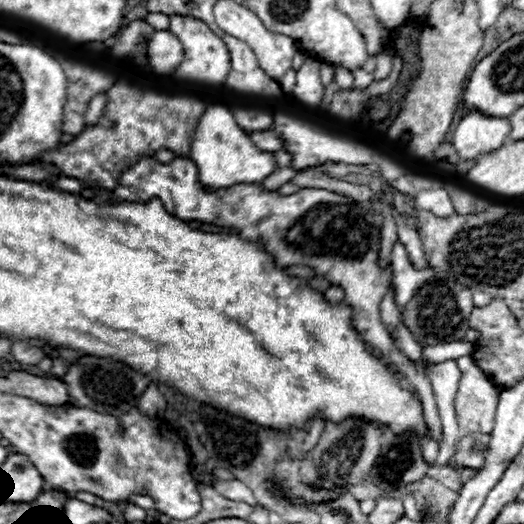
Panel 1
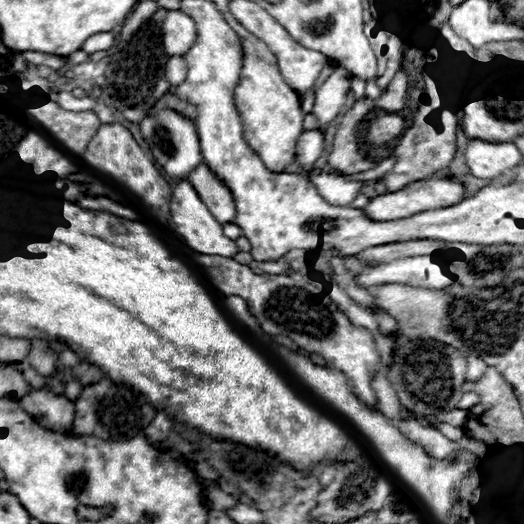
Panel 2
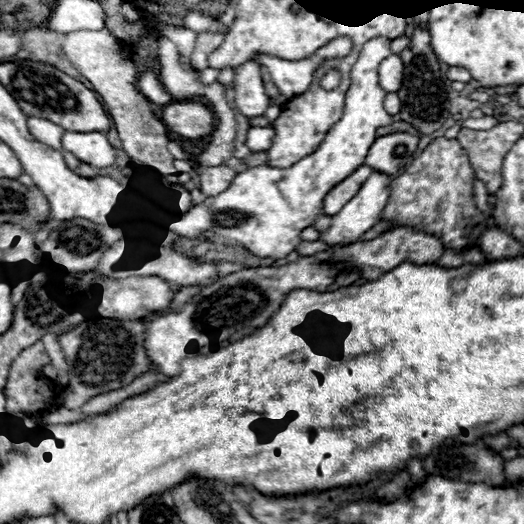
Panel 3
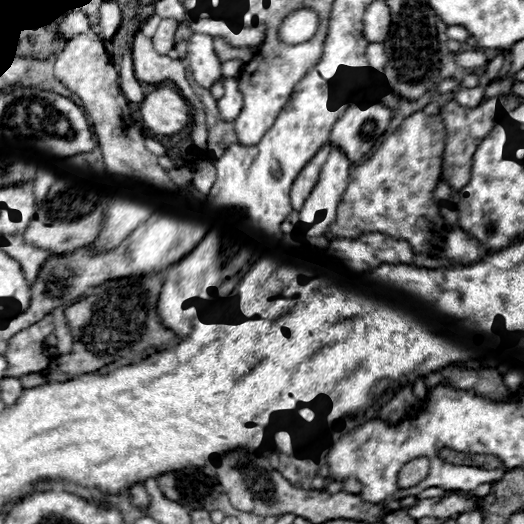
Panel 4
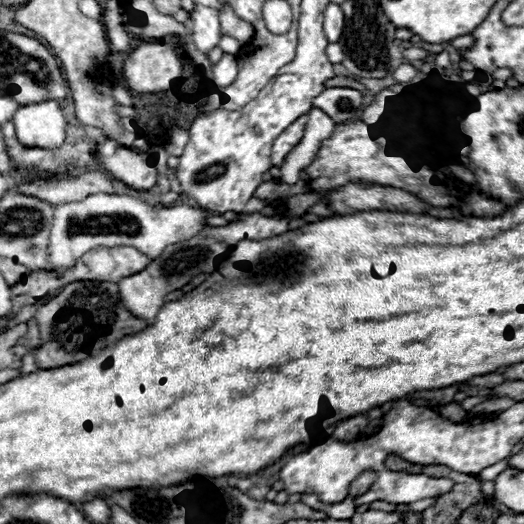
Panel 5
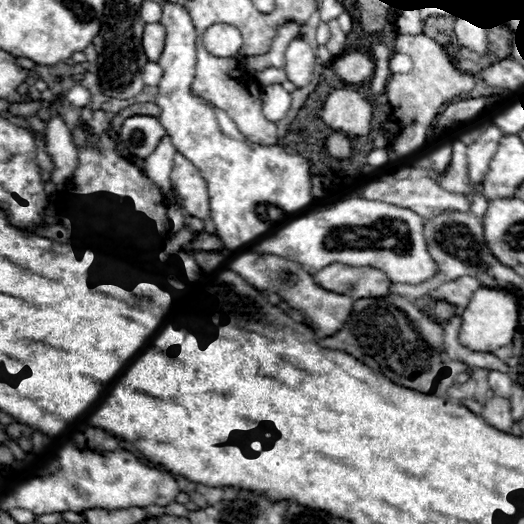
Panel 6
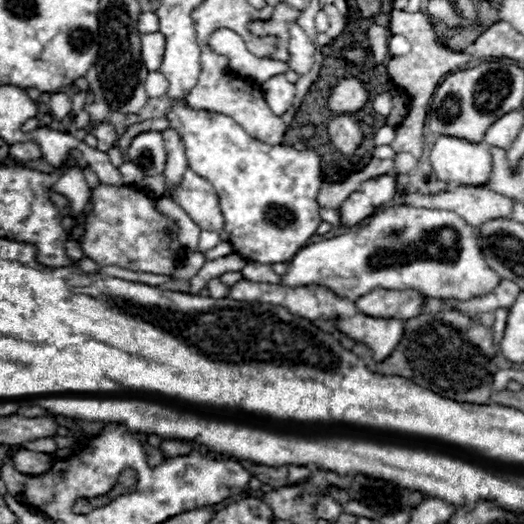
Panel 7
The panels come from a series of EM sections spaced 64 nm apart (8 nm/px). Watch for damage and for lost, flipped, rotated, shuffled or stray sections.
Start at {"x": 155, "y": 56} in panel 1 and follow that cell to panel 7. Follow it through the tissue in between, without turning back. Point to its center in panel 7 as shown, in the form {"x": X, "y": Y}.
{"x": 153, "y": 45}

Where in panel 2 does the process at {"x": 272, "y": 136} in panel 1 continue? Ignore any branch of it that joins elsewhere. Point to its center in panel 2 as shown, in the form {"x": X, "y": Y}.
{"x": 231, "y": 231}

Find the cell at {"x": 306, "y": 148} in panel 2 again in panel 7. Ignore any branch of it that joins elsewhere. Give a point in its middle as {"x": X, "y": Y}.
{"x": 280, "y": 95}

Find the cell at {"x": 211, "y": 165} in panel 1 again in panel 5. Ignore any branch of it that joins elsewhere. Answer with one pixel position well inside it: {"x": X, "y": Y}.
{"x": 318, "y": 129}

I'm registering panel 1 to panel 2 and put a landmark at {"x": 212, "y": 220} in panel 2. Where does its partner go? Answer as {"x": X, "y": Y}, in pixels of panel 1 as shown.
{"x": 242, "y": 135}

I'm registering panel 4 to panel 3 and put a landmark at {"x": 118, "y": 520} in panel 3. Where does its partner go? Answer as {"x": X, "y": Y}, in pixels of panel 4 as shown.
{"x": 142, "y": 478}

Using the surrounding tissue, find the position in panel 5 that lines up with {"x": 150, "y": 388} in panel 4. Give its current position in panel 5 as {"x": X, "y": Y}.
{"x": 116, "y": 383}

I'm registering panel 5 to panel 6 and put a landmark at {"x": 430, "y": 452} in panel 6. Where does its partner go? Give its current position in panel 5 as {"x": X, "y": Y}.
{"x": 38, "y": 419}

